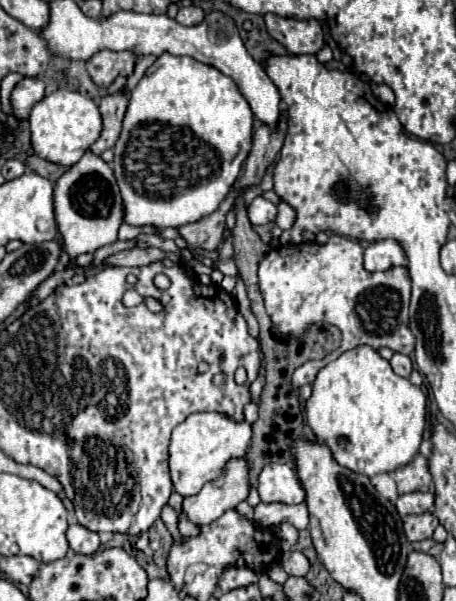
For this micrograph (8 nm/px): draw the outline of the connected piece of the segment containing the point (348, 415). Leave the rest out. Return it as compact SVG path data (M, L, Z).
M368 345L354 347L350 351L344 351L336 361L330 361L324 365L314 383L312 383L312 395L306 401L306 421L314 435L326 443L334 455L334 459L356 473L374 477L382 471L394 471L398 467L404 467L410 463L418 447L422 443L422 433L426 427L426 397L420 391L420 387L412 385L408 379L396 375L386 359L378 355L376 349Z

